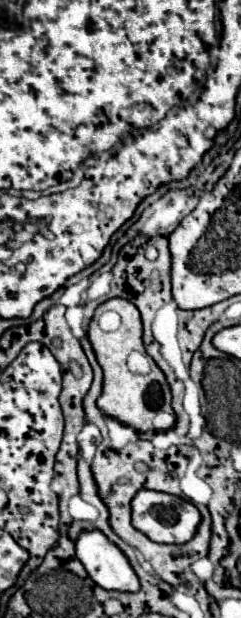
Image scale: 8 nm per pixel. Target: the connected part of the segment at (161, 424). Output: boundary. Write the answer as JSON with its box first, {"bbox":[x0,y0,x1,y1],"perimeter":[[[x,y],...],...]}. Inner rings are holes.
{"bbox":[88,297,176,433],"perimeter":[[[122,297],[108,299],[102,303],[88,327],[88,337],[94,347],[96,359],[104,371],[104,391],[98,399],[98,407],[102,413],[118,419],[124,425],[134,427],[138,433],[144,431],[166,431],[174,427],[176,415],[172,411],[172,393],[170,385],[162,373],[162,369],[154,363],[154,359],[146,353],[144,341],[142,341],[142,319],[140,311],[134,303]],[[104,311],[116,311],[120,313],[122,321],[116,331],[102,331],[98,325],[98,319]]]}

